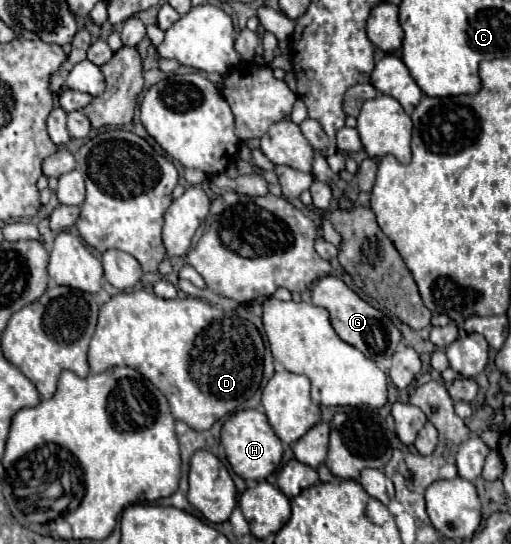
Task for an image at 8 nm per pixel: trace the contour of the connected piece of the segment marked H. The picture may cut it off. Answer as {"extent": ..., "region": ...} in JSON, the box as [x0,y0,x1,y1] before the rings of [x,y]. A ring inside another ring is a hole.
{"extent":[220,409,282,481],"region":[[[246,409],[234,413],[222,427],[220,441],[226,449],[226,457],[230,467],[236,475],[240,475],[246,481],[262,481],[270,473],[276,471],[276,467],[282,461],[282,441],[276,437],[274,429],[268,423],[268,417],[260,409]]]}

